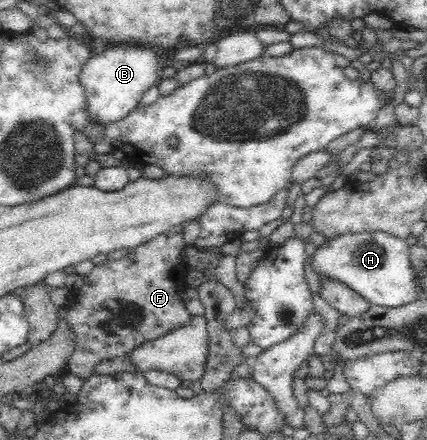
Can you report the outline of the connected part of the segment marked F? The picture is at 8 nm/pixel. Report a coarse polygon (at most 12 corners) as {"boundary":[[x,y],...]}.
{"boundary":[[183,227],[83,276],[65,305],[82,380],[191,321]]}

